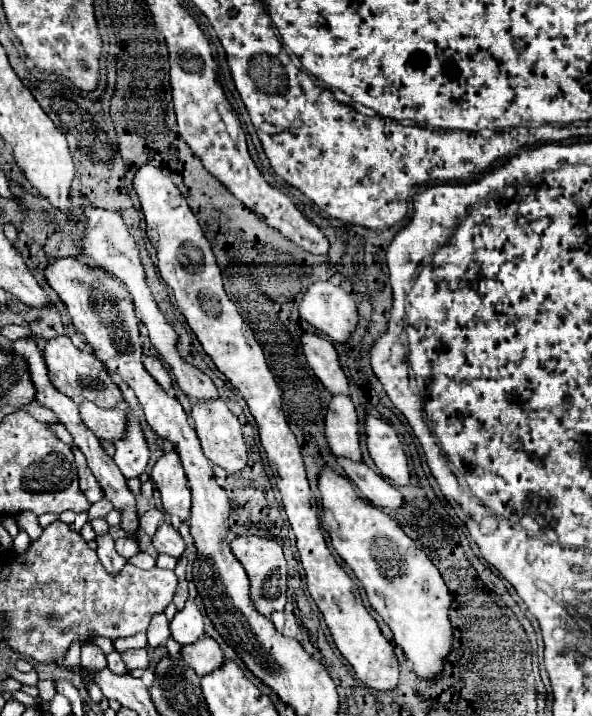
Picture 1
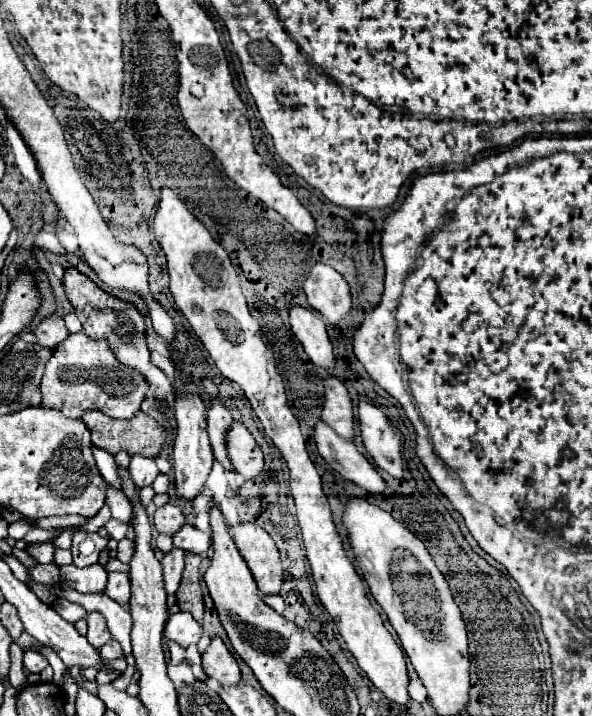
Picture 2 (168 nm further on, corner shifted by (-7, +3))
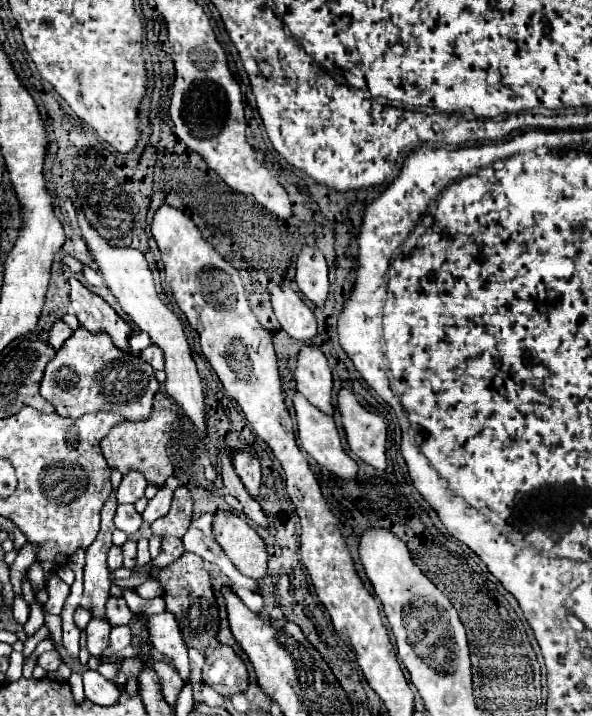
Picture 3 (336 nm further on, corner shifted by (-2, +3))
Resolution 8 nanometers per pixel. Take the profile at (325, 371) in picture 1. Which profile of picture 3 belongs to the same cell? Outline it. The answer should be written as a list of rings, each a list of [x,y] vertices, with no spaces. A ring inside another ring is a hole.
[[[274,285],[268,289],[270,303],[274,315],[282,329],[296,341],[310,343],[316,335],[316,319],[310,305],[302,301],[302,297],[288,285]]]

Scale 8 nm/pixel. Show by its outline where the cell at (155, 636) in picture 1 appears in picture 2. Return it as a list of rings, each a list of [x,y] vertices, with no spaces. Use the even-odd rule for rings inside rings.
[[[165,639],[165,641],[167,641],[167,647],[169,647],[169,653],[171,653],[171,663],[179,665],[185,659],[185,649],[181,645],[169,641],[169,639]]]

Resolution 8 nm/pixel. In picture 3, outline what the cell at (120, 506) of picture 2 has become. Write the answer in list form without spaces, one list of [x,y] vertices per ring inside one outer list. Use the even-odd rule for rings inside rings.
[[[118,505],[116,509],[116,517],[114,517],[114,523],[120,531],[132,535],[140,529],[142,525],[142,517],[136,513],[134,505]]]

